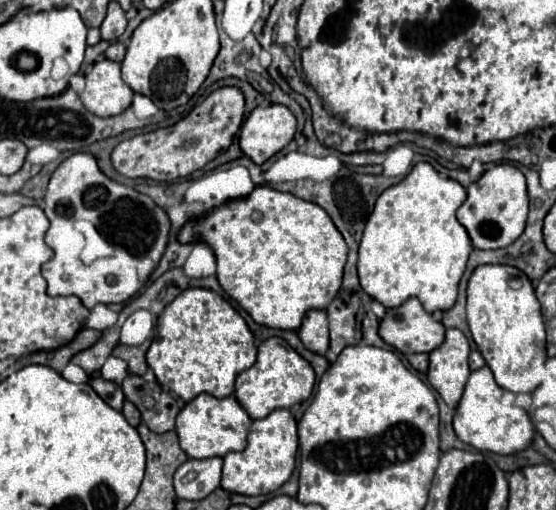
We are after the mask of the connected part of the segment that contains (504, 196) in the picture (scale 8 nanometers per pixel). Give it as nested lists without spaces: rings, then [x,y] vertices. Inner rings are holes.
[[[497,163],[485,171],[479,181],[467,187],[467,199],[457,209],[457,219],[467,229],[475,249],[501,249],[511,245],[523,233],[527,211],[529,199],[525,175],[509,163]]]

